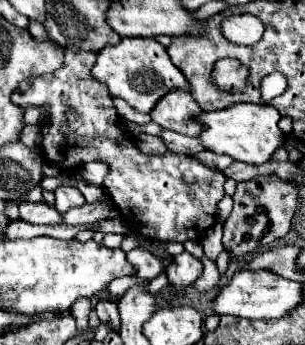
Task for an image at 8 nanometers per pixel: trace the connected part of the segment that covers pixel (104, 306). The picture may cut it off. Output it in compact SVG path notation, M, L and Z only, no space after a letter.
M99 300L95 304L95 312L97 312L97 316L99 316L101 322L107 322L107 324L119 328L119 312L117 312L117 304L115 302Z

